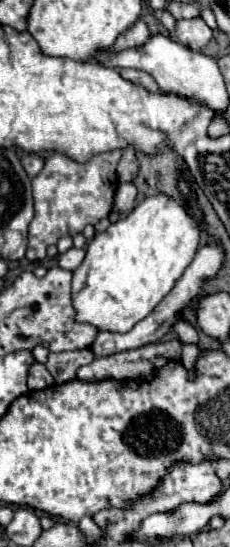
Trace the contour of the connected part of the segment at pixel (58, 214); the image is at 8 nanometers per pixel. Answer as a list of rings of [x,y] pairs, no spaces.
[[[121,150],[105,152],[91,158],[87,164],[77,164],[71,158],[57,152],[45,160],[43,170],[33,178],[35,218],[29,224],[29,260],[43,260],[47,246],[57,244],[57,240],[63,236],[75,236],[83,232],[85,226],[95,226],[99,220],[111,214],[117,190],[115,172],[121,154]]]

